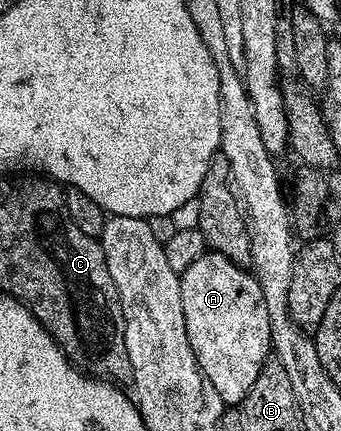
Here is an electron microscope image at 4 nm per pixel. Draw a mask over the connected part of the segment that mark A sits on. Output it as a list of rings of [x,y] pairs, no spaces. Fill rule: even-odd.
[[[206,252],[180,274],[181,299],[187,340],[191,340],[203,376],[219,392],[226,407],[237,408],[251,392],[251,384],[255,384],[265,359],[270,357],[269,317],[257,279],[225,254],[228,253]]]

